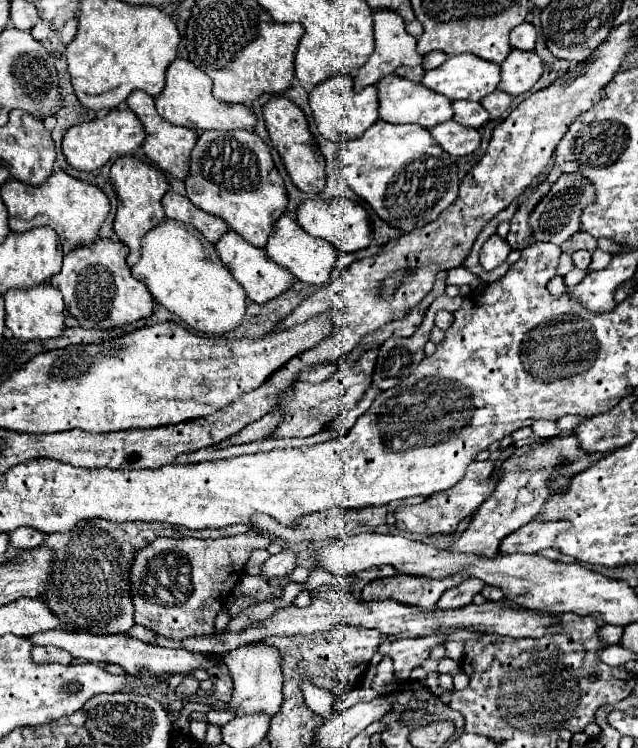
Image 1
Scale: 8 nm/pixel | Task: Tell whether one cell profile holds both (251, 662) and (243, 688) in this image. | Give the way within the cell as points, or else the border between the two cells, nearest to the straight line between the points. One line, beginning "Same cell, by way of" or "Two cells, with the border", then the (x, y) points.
Same cell, by way of (253, 675)

